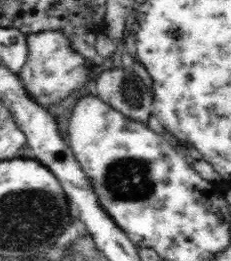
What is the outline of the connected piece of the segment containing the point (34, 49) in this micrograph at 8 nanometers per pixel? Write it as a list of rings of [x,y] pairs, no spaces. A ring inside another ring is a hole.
[[[44,30],[26,35],[26,44],[28,57],[17,75],[27,94],[38,106],[47,109],[51,104],[56,104],[74,91],[78,91],[89,81],[93,63],[72,50],[70,39],[66,38],[61,30]]]

